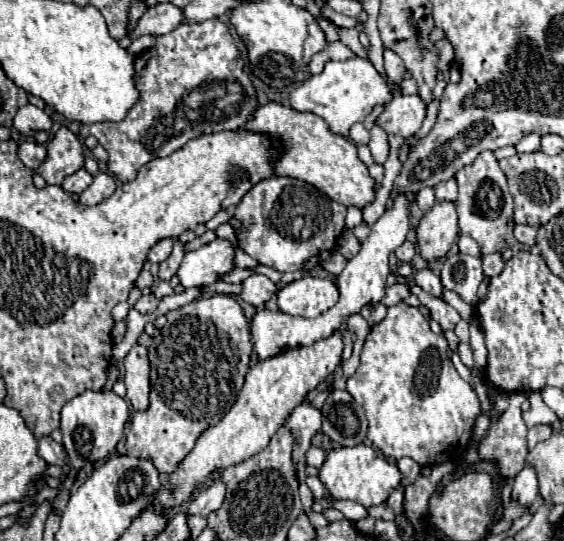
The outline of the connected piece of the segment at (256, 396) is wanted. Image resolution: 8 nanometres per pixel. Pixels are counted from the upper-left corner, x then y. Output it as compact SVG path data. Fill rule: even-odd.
M336 330L332 336L310 344L308 348L286 348L280 356L272 356L272 360L256 362L248 374L246 384L238 394L238 400L230 408L230 412L212 428L208 428L192 448L192 452L184 458L174 474L168 476L168 482L160 488L156 496L156 506L162 506L164 512L188 500L212 472L220 468L228 468L248 460L268 446L268 440L276 434L276 430L284 424L290 412L300 404L308 392L312 392L320 382L330 376L340 364L342 356L342 330Z

